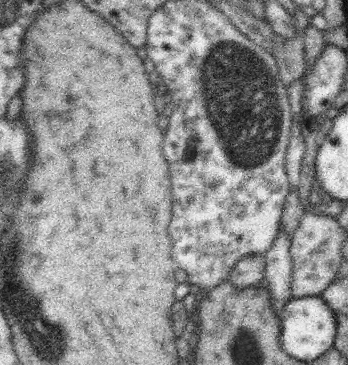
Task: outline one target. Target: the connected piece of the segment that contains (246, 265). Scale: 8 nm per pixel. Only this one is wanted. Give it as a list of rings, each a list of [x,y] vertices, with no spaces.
[[[264,254],[243,256],[236,261],[227,281],[235,288],[247,288],[258,285],[265,278]]]

